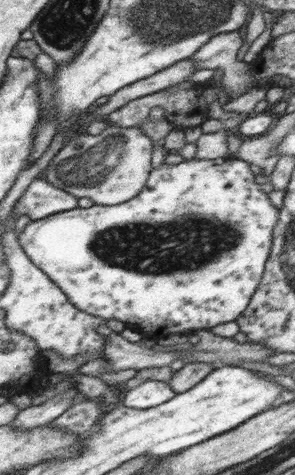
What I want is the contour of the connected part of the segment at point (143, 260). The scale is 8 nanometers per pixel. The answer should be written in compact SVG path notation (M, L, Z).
M223 157L217 159L195 159L191 158L188 160L183 160L177 164L160 164L150 173L150 178L147 179L147 183L145 185L145 189L141 191L135 198L131 198L127 202L123 202L117 205L95 205L93 204L91 207L87 208L79 208L78 206L70 209L69 211L62 211L58 214L50 215L47 218L38 219L35 221L30 221L27 223L21 232L16 234L17 244L21 246L23 253L29 258L29 261L32 265L39 269L42 273L44 273L48 279L54 283L64 294L66 300L74 305L77 309L84 311L85 313L102 317L105 321L108 319L117 319L117 321L121 321L121 323L126 324L126 326L133 325L133 328L139 331L145 331L145 333L151 333L151 338L155 335L155 333L165 333L169 335L169 333L181 333L181 331L185 332L185 329L192 329L192 332L196 329L205 329L210 330L211 327L215 327L215 325L219 325L221 323L227 323L229 321L235 321L241 314L242 311L246 309L249 305L249 297L253 297L254 291L259 286L259 279L262 279L262 275L265 273L266 263L265 261L269 261L267 259L267 255L269 253L269 245L271 244L271 229L274 229L273 225L275 225L275 219L277 219L277 209L269 203L269 199L267 199L267 195L259 189L259 185L255 183L255 179L253 179L253 173L251 173L251 169L249 169L249 165L245 160L240 160L235 157Z

